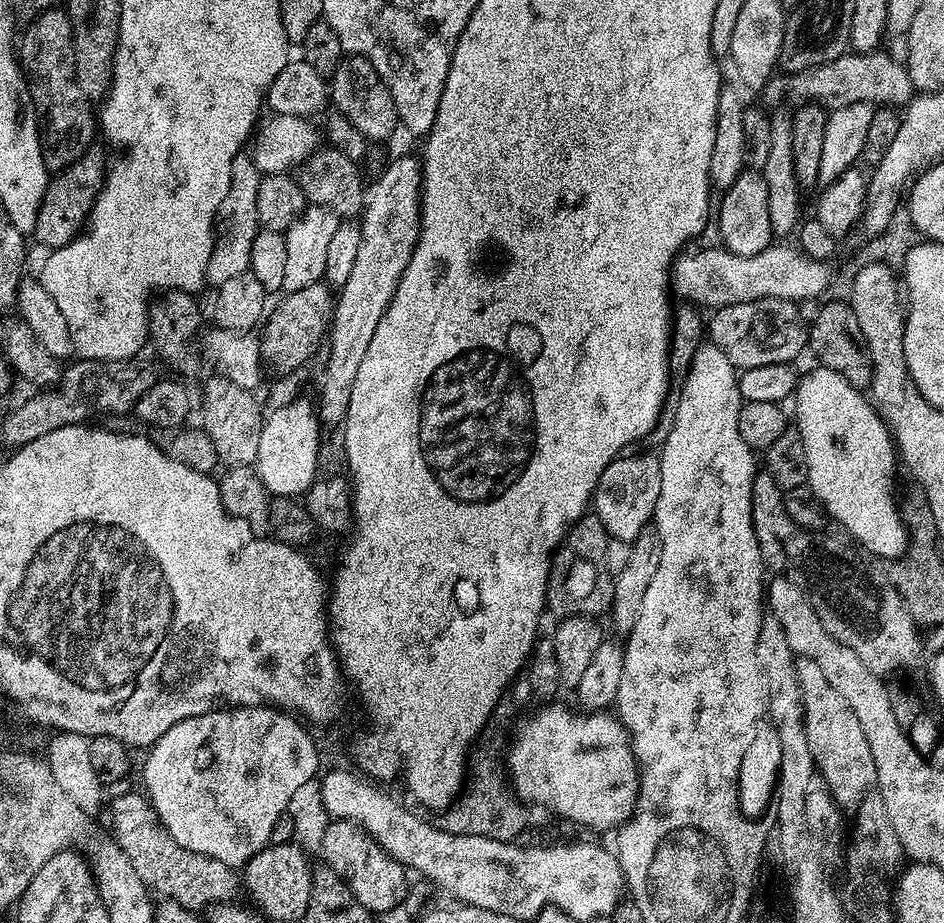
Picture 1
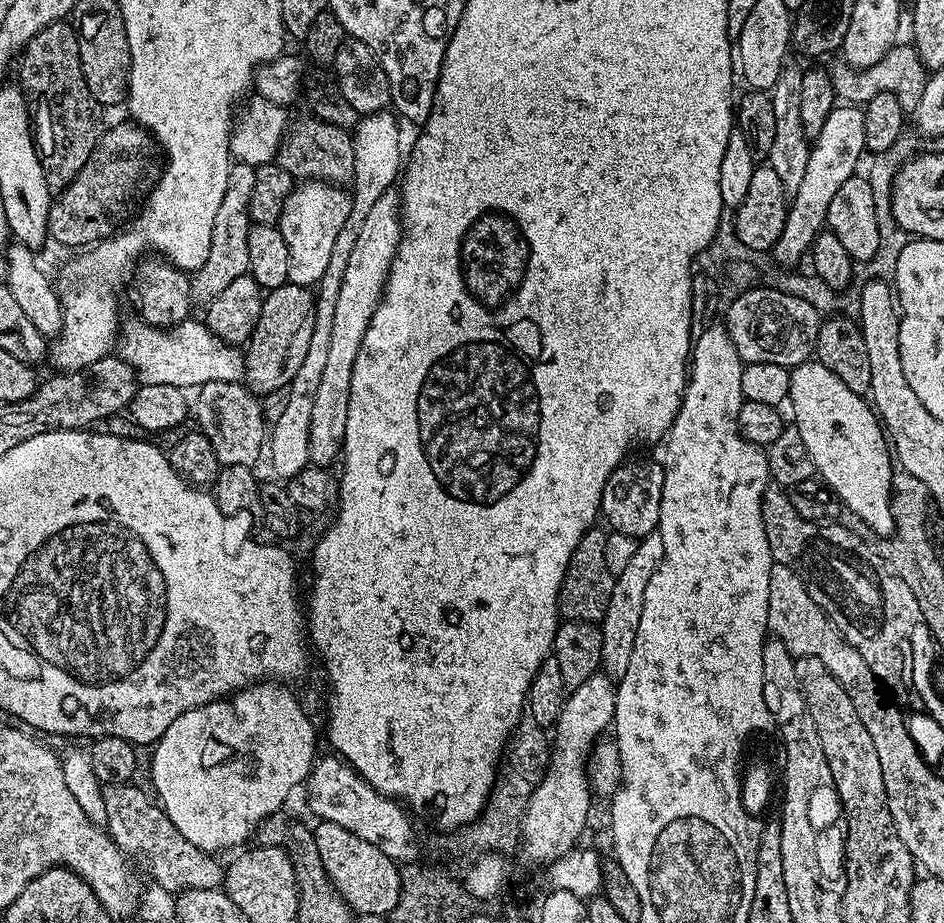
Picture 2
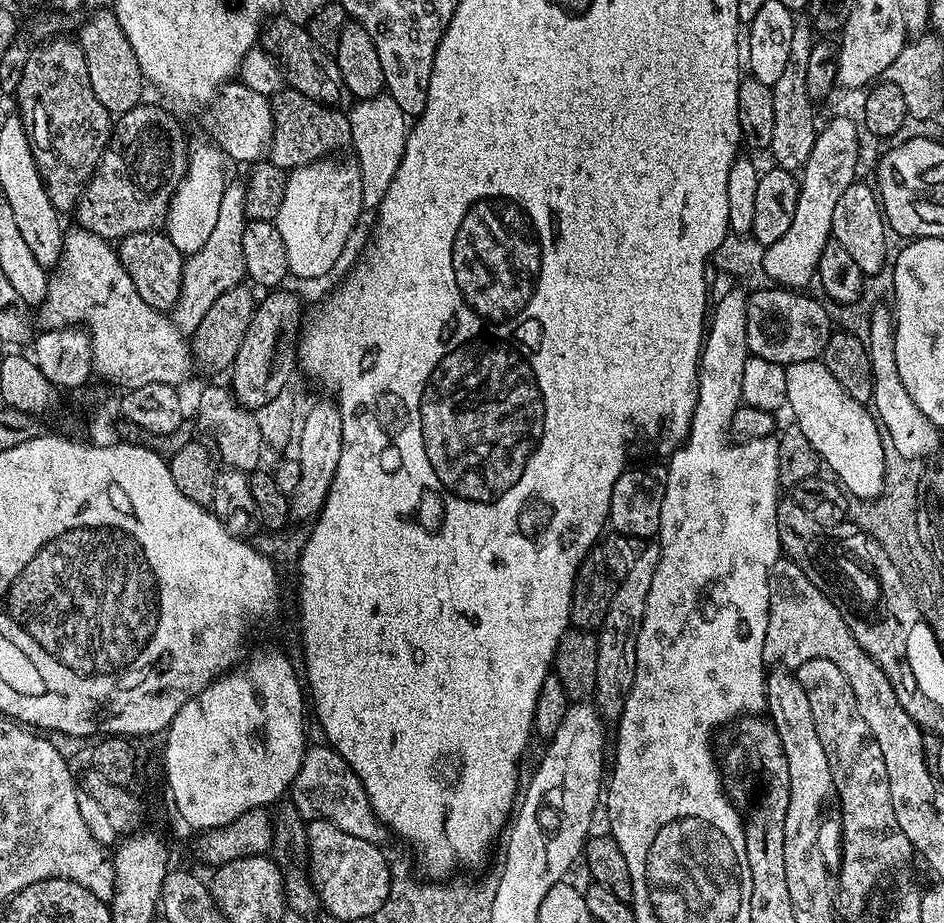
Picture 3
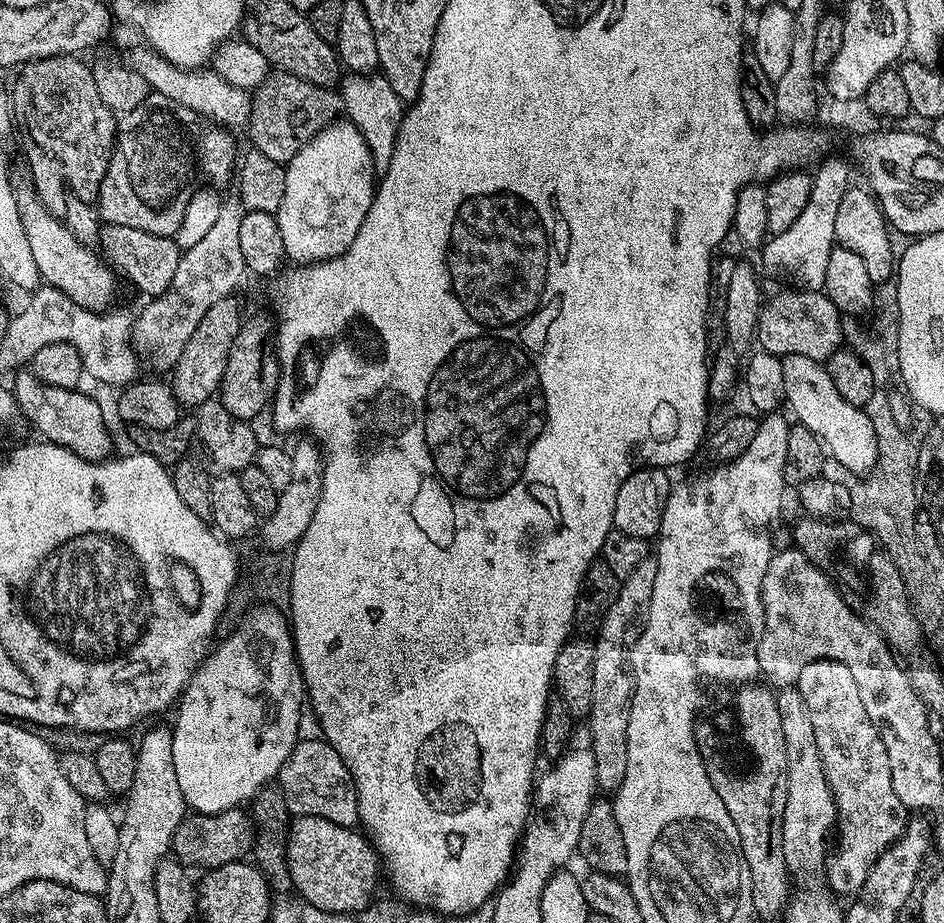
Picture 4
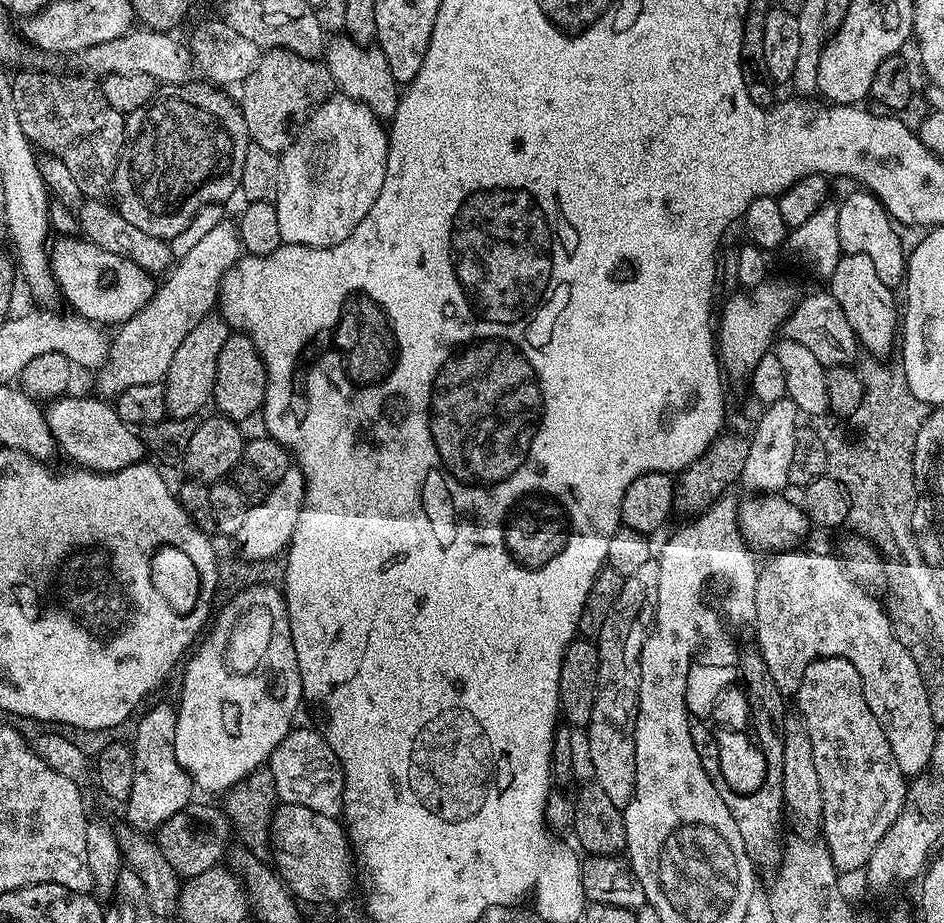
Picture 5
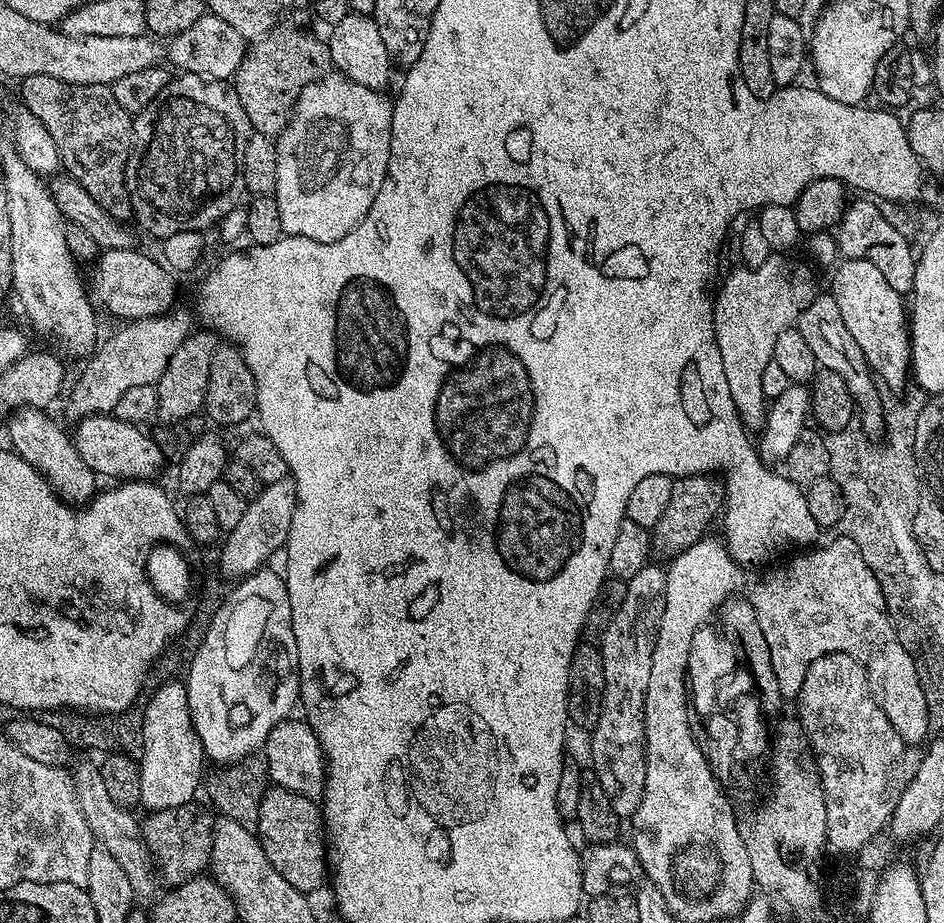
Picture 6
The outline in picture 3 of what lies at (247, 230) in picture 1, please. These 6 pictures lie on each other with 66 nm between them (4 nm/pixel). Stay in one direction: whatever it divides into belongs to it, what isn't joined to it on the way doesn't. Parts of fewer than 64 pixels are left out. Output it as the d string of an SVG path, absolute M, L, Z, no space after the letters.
M243 179L225 183L222 203L218 206L218 223L214 226L210 238L206 238L206 246L202 250L191 253L184 261L182 274L182 290L180 300L170 313L170 319L176 323L176 329L185 334L198 330L198 322L206 318L206 310L214 306L214 301L226 290L241 283L245 279L245 268L242 254L242 232L249 219L246 214L246 190Z

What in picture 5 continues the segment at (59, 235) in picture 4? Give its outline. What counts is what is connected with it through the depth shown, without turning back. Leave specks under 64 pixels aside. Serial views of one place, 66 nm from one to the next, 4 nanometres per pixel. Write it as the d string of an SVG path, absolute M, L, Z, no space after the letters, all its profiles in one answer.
M57 235L50 244L50 259L52 277L56 279L59 293L68 299L71 311L93 322L105 320L111 326L125 324L147 306L158 287L153 273L134 266L130 258L110 254L102 246L94 246L78 236Z

